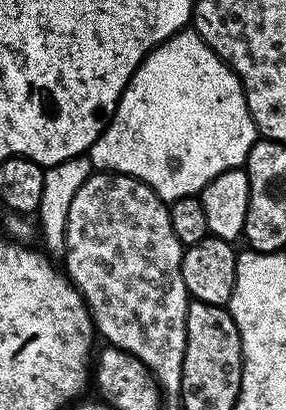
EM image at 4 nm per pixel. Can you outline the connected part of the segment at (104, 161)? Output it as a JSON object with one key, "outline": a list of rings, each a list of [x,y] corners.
{"outline":[[[184,30],[174,32],[165,42],[158,44],[156,48],[152,48],[139,64],[139,69],[131,75],[131,81],[127,84],[127,89],[121,94],[119,104],[115,108],[115,112],[111,115],[111,119],[107,121],[107,126],[103,133],[97,138],[97,142],[91,147],[89,159],[96,165],[99,170],[109,172],[120,172],[126,176],[132,176],[138,180],[147,183],[155,193],[165,202],[180,200],[186,196],[199,194],[203,187],[207,185],[213,178],[217,178],[217,174],[221,174],[230,168],[243,168],[247,162],[247,155],[252,146],[257,142],[257,133],[255,123],[247,109],[247,99],[243,93],[243,81],[236,76],[222,58],[220,58],[210,46],[205,43],[199,33],[194,30]]]}

